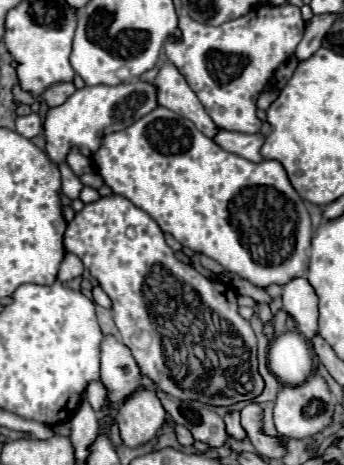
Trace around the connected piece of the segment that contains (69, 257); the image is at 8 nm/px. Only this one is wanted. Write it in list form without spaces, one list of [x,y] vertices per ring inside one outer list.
[[[66,254],[64,260],[62,260],[62,264],[60,264],[58,280],[60,280],[60,282],[68,282],[68,280],[72,280],[72,278],[82,276],[82,272],[84,272],[82,260],[80,260],[78,256],[74,256],[74,254]]]

